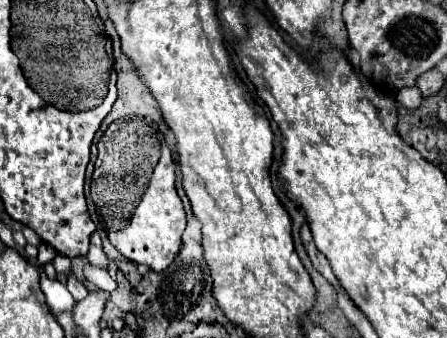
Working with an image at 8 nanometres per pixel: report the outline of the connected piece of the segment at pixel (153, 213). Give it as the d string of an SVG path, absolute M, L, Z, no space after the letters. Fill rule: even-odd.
M159 132L159 136L163 140L163 148L159 150L159 158L155 158L155 170L151 170L151 182L147 182L147 190L143 190L143 198L139 198L139 202L135 204L135 214L131 214L131 218L127 218L127 222L123 222L123 226L105 226L109 242L127 260L131 260L135 264L145 264L155 272L165 270L173 262L173 258L179 254L181 234L185 230L185 210L183 210L183 202L181 202L177 188L175 188L175 160L173 160L161 132Z

